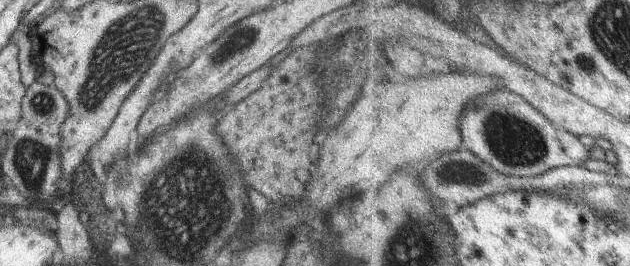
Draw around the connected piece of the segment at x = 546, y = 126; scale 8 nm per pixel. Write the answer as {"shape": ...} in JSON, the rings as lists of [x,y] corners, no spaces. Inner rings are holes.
{"shape":[[[499,91],[485,95],[481,101],[479,109],[467,111],[463,119],[463,137],[467,147],[499,173],[532,178],[552,168],[579,165],[586,155],[591,158],[577,136],[559,129],[519,94]]]}

